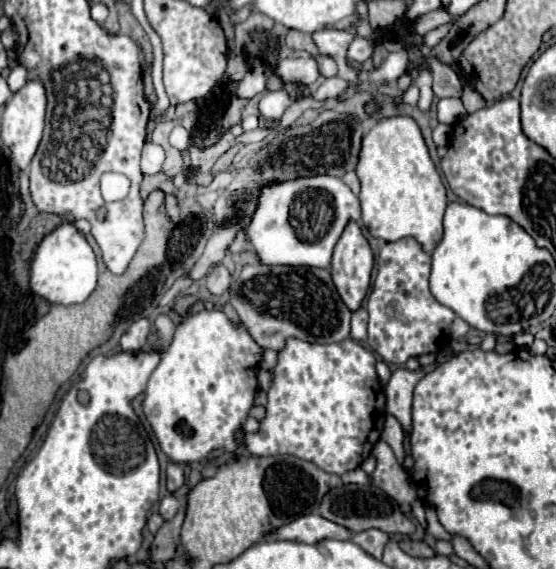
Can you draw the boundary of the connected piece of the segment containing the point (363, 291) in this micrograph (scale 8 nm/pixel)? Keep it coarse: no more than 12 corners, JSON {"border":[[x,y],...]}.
{"border":[[351,220],[333,252],[339,296],[357,310],[367,296],[373,252]]}

